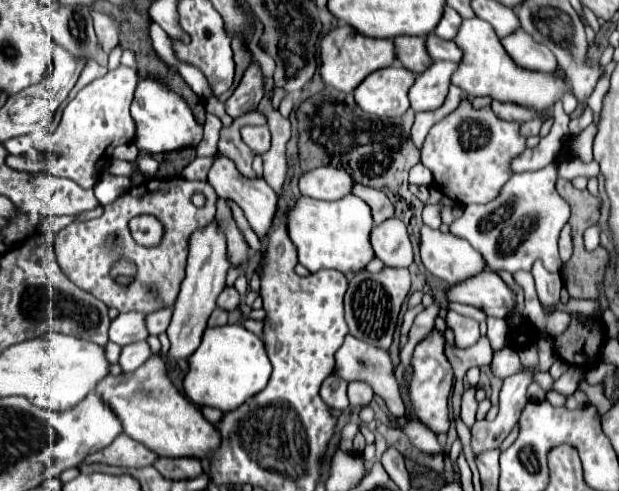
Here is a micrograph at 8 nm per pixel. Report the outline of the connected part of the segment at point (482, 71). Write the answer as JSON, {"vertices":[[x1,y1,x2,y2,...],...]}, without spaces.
{"vertices":[[480,18,464,20,454,42,464,50,464,58,452,76,452,84,460,86,466,94,490,96,498,102,518,102,520,106,530,106,530,110,536,112,550,110,558,100,562,102,566,114,570,114,576,108,578,100,566,84,564,74,542,74,538,70,522,70,522,66,512,62,510,56,506,56,506,50,498,34,494,34,494,28,488,22,482,22]]}

